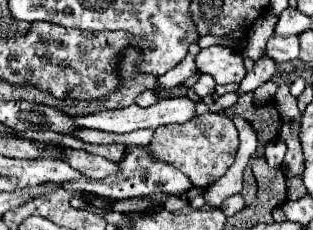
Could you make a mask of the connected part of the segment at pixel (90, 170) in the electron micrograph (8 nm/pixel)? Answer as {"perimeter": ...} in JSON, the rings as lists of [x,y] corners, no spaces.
{"perimeter":[[[62,146],[60,160],[68,162],[74,170],[78,170],[88,178],[106,178],[106,174],[110,176],[110,172],[118,172],[116,162],[110,162],[102,156],[94,156],[86,150],[72,150],[68,146]]]}

